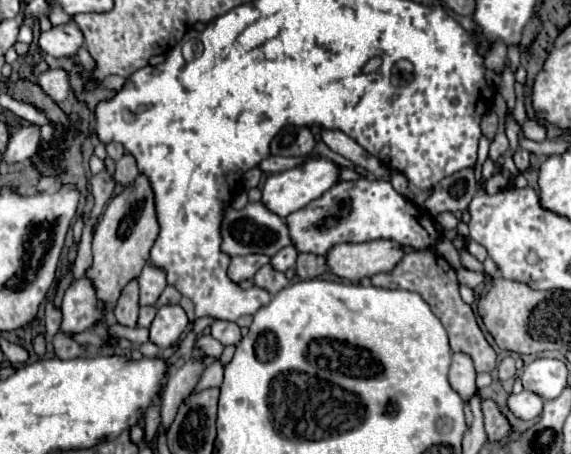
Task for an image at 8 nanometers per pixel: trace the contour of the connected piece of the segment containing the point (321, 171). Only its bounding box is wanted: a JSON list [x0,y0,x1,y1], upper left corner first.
[262,157,338,217]

